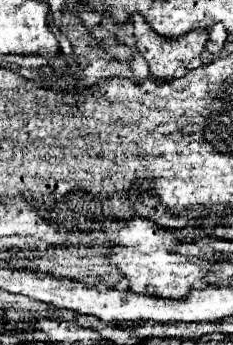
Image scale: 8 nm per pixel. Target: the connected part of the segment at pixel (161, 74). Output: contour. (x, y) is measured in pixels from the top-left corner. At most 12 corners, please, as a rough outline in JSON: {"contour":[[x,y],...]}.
{"contour":[[132,16],[136,48],[156,80],[172,80],[176,70],[200,56],[206,30],[180,38],[156,34]]}

